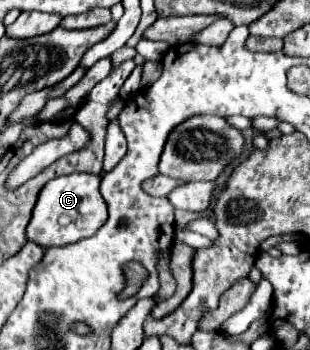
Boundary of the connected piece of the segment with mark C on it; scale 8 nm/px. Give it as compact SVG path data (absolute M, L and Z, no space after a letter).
M69 173L49 181L37 199L33 217L27 227L27 241L41 245L43 249L55 245L69 245L91 237L107 221L107 205L99 193L101 177L89 173Z

